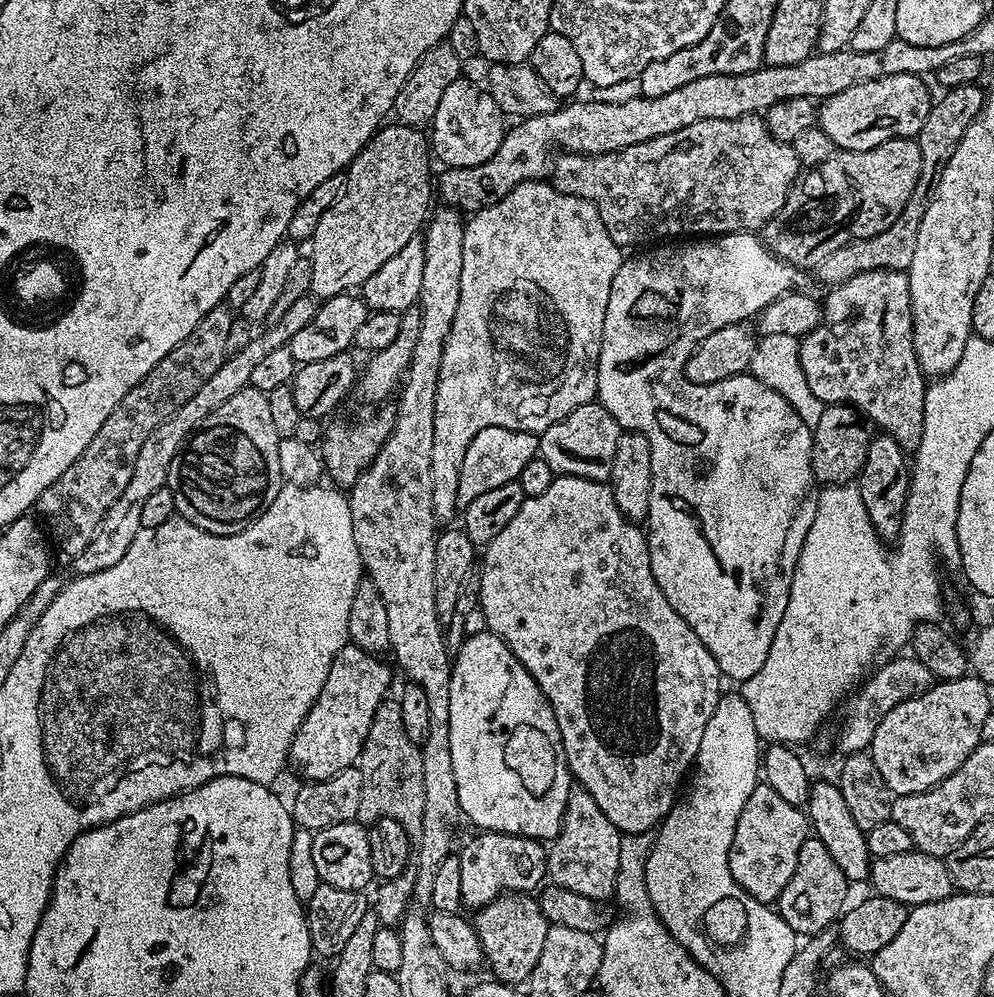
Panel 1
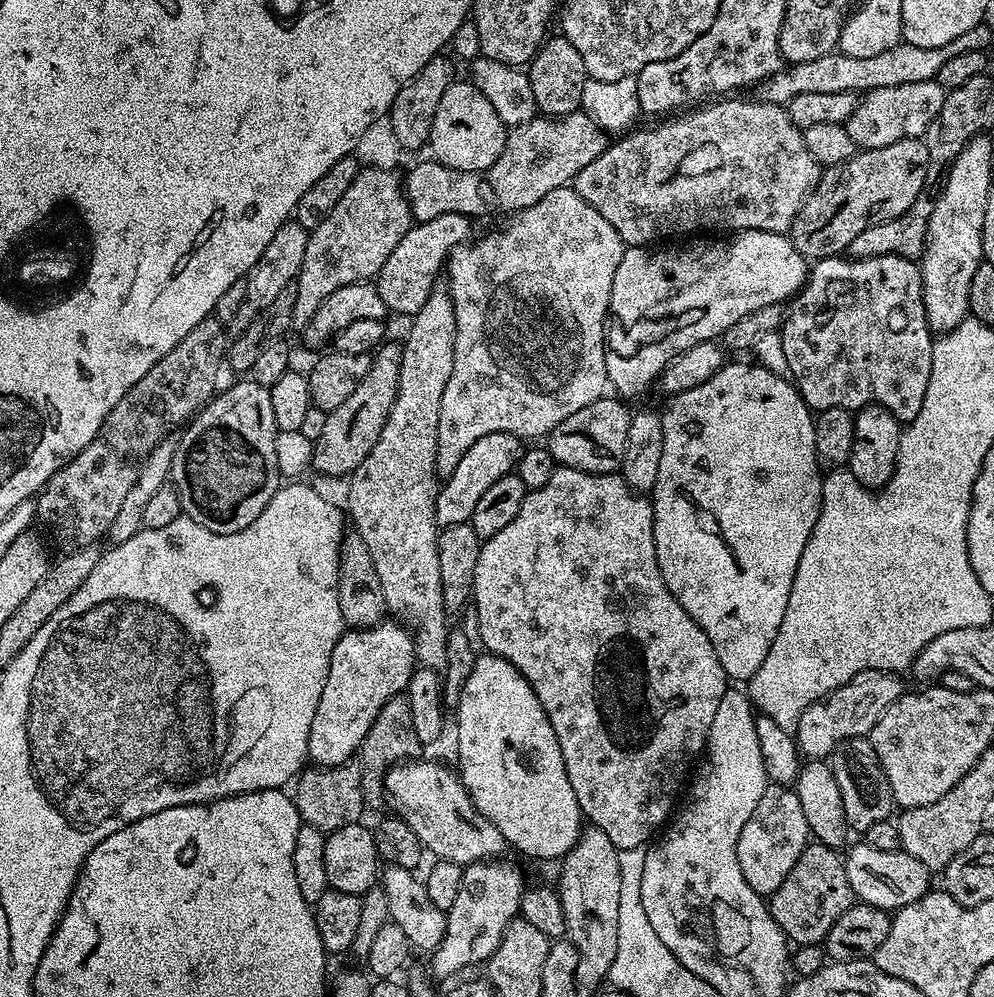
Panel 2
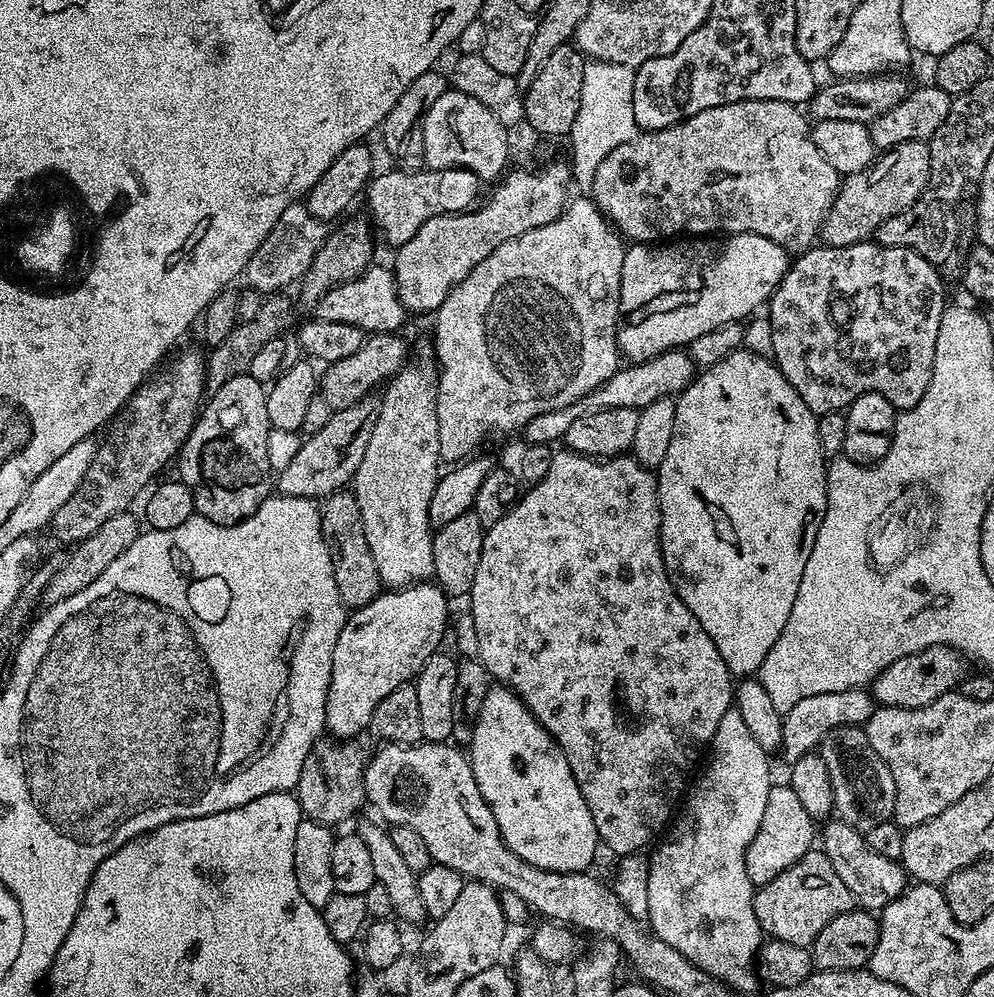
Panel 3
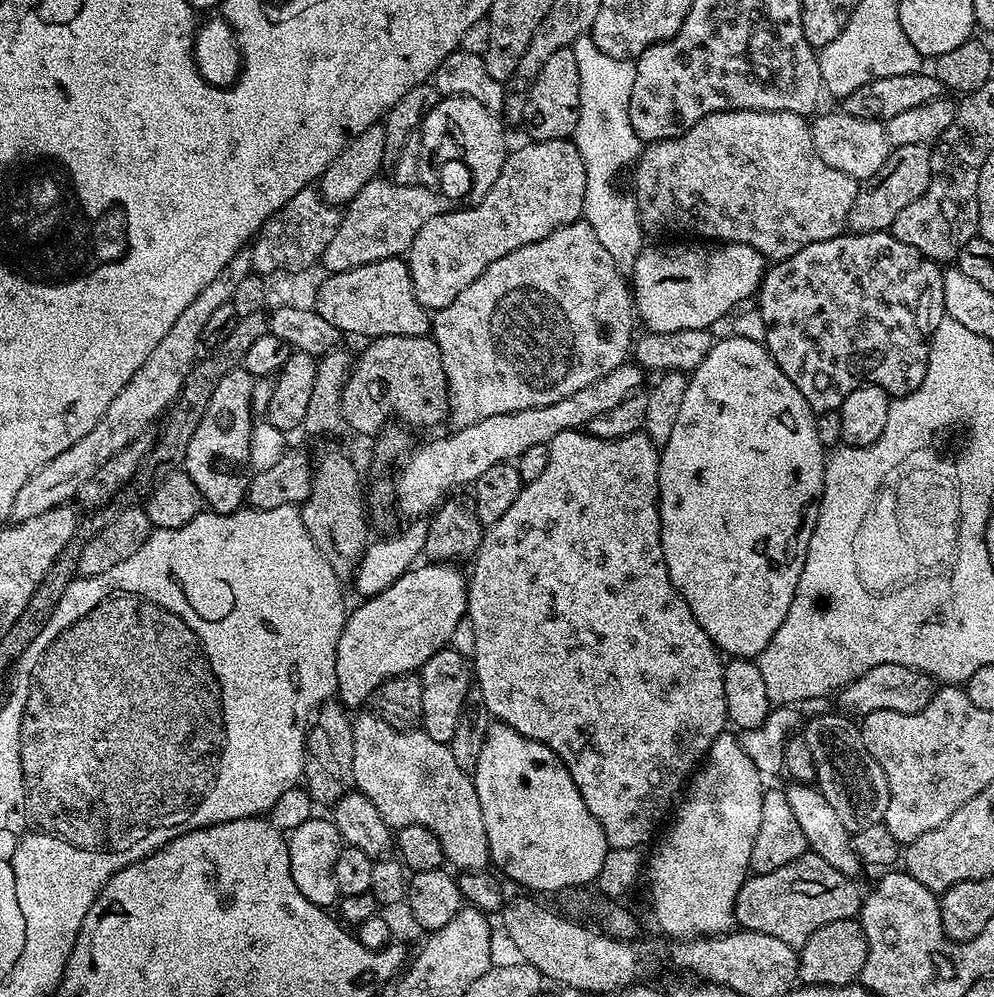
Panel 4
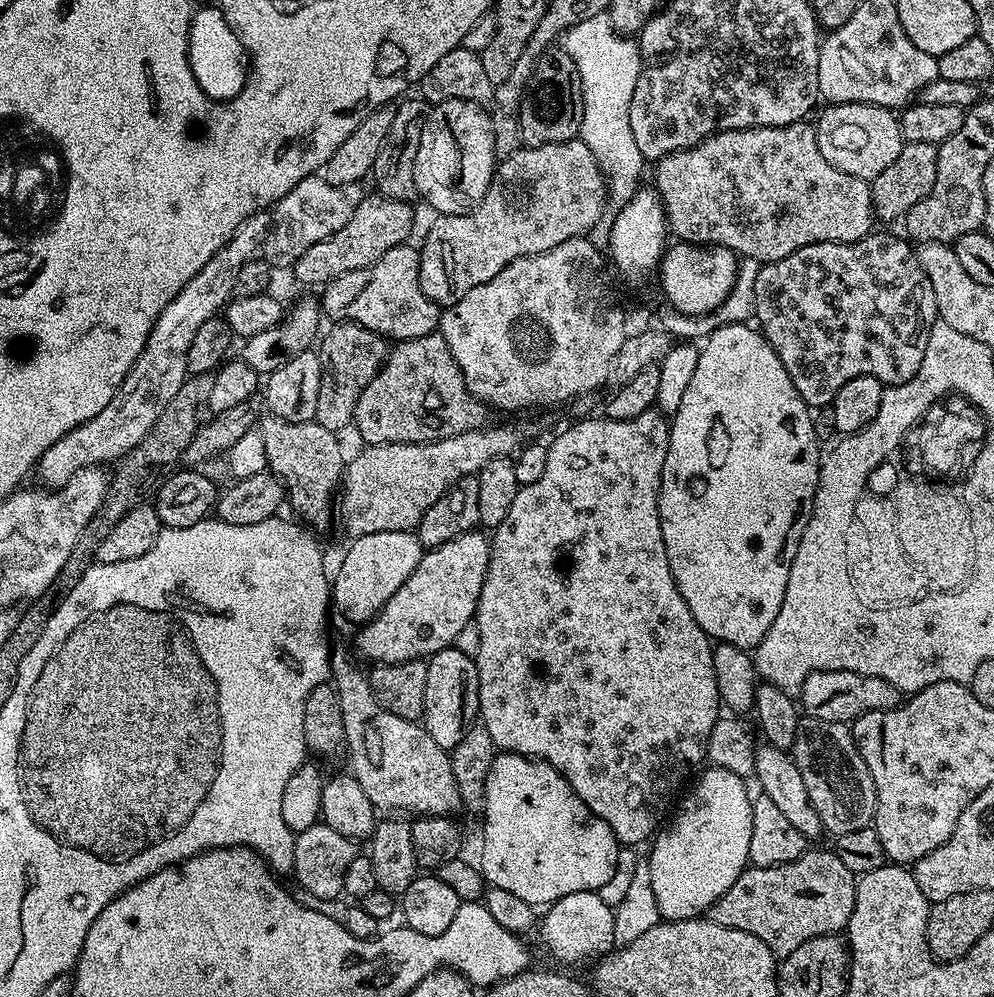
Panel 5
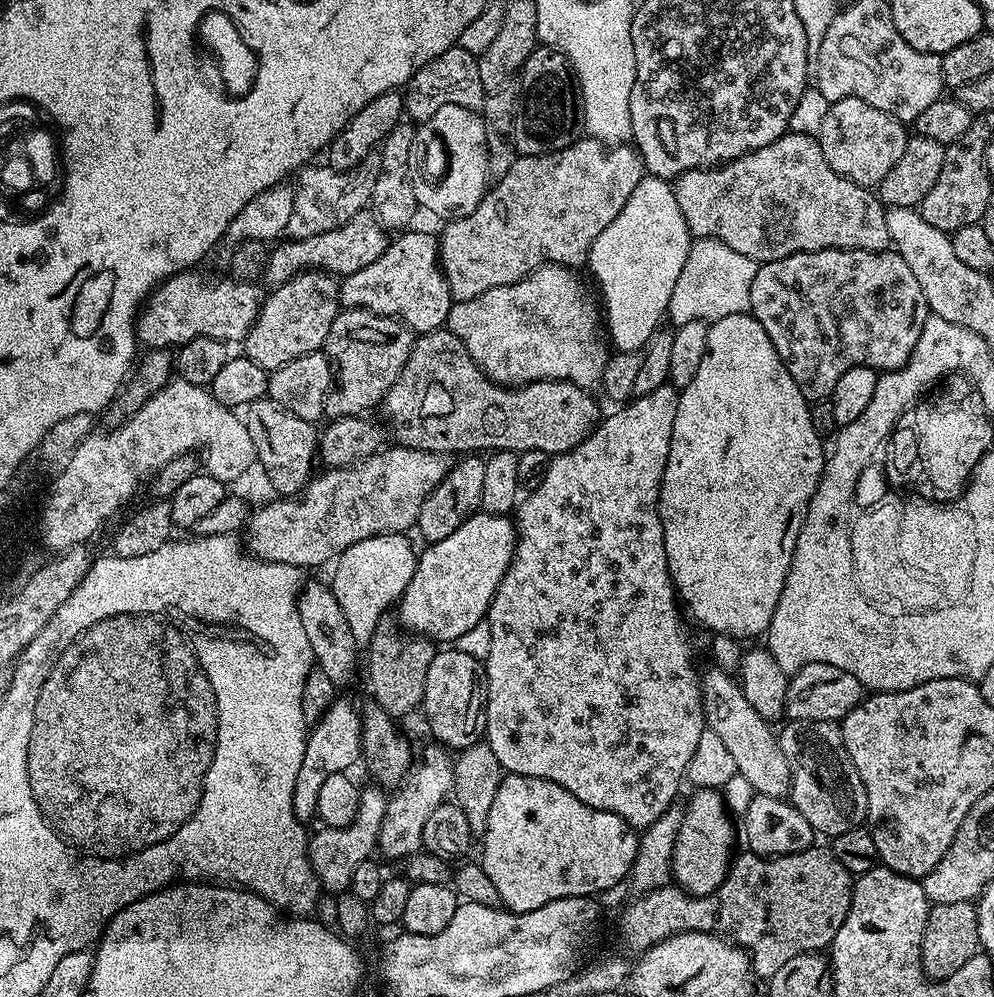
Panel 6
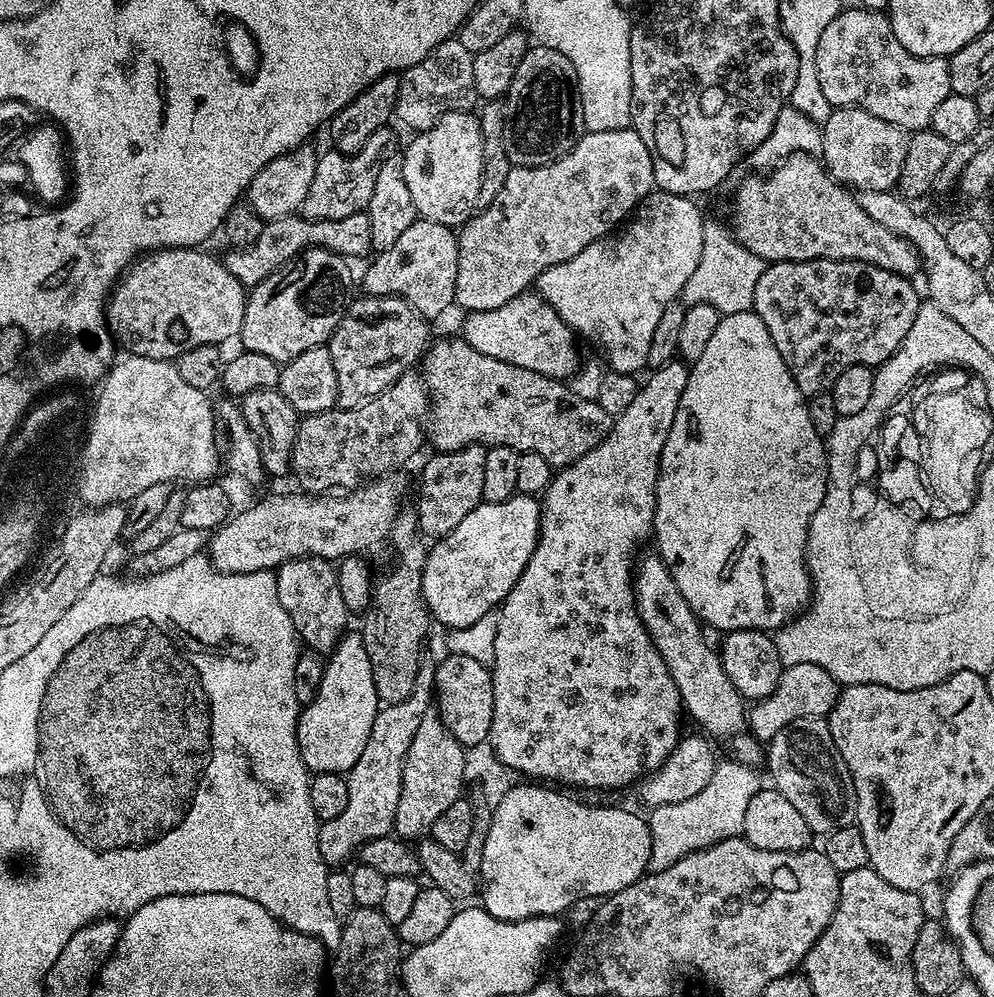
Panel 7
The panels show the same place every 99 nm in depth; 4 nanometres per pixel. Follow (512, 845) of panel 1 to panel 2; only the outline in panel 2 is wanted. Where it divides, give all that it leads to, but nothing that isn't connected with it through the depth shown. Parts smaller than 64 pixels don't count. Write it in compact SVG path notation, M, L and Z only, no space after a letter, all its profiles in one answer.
M504 858L480 860L477 864L469 864L464 868L458 899L446 914L446 934L440 945L430 953L431 975L437 981L444 980L471 964L483 965L487 962L494 950L498 950L506 926L517 919L526 881L523 874L506 861Z

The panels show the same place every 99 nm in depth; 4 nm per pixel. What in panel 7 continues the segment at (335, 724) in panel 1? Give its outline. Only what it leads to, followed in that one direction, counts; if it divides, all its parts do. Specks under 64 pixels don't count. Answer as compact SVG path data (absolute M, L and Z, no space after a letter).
M515 495L506 498L506 502L493 504L480 503L470 510L450 534L439 537L436 544L427 549L422 573L422 594L424 604L428 607L429 617L437 624L445 624L451 630L462 626L471 626L478 622L482 614L499 609L504 600L514 590L514 582L522 578L522 570L526 570L526 562L530 562L530 554L534 554L534 546L540 537L541 501L534 496Z

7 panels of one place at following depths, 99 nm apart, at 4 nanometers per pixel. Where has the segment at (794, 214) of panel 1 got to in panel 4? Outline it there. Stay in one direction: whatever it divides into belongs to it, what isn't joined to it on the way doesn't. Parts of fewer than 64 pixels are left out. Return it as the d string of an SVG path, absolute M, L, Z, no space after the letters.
M927 144L892 148L886 162L869 180L859 185L854 206L848 215L847 227L853 233L882 232L891 229L894 218L921 196L932 183L932 149Z

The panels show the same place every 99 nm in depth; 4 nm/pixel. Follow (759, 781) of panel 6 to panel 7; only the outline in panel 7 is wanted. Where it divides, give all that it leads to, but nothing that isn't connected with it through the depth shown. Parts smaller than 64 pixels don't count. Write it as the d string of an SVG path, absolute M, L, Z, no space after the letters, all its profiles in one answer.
M651 555L644 561L641 559L634 572L636 609L662 662L666 662L666 670L670 670L670 676L678 686L683 711L687 715L689 712L713 741L721 740L728 747L727 755L733 761L758 765L759 760L761 763L765 759L766 752L761 741L749 731L744 697L734 690L734 682L726 678L719 651L702 638L702 622L690 610L686 598L682 598L682 590L674 586L670 570L659 555Z

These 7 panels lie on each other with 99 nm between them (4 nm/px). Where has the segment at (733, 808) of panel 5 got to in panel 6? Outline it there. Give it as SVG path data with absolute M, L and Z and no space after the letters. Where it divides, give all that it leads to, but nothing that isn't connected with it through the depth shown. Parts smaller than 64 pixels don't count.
M701 788L691 793L692 801L683 809L680 829L673 846L671 879L692 896L711 896L728 876L734 859L732 839L738 832L732 829L733 817L725 797L711 788Z

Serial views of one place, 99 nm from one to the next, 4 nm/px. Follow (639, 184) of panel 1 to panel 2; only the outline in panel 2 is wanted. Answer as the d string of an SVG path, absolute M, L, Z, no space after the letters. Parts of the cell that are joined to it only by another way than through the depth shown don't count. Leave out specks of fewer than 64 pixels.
M736 98L709 103L709 108L697 107L692 110L697 112L689 116L677 115L672 118L677 120L669 124L645 132L633 131L628 134L633 136L625 135L620 138L625 140L609 143L607 150L577 174L576 193L618 230L628 246L648 246L663 241L660 239L671 232L700 234L703 228L708 234L719 233L719 228L725 228L728 234L750 230L787 233L808 193L815 188L821 165L806 150L803 131L794 126L787 107L765 104L759 98L732 99Z

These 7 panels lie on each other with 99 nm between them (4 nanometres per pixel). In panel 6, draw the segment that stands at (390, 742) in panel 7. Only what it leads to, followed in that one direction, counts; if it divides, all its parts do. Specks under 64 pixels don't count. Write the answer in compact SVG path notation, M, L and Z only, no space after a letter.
M380 786L364 788L360 793L360 808L356 812L354 822L345 828L321 827L320 832L312 832L308 841L308 857L310 866L318 878L321 889L325 893L339 894L350 889L350 877L360 863L373 859L377 851L378 830L382 830L382 818L388 809L388 796Z

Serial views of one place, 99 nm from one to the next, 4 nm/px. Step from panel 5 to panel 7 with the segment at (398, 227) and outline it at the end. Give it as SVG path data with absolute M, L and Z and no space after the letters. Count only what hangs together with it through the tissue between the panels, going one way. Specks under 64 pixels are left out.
M367 211L350 214L350 218L337 220L305 220L299 214L269 220L265 223L262 234L258 234L258 240L254 242L254 246L232 248L229 256L223 257L223 262L226 270L230 270L230 274L234 274L234 278L238 278L238 282L242 282L245 289L250 290L306 248L325 248L345 258L364 255L367 257L373 251L370 218Z

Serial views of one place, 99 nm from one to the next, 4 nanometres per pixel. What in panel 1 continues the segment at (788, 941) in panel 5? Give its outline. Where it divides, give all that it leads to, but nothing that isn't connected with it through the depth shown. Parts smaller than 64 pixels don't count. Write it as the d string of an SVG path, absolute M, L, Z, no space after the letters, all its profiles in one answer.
M809 838L804 841L802 850L798 850L798 866L794 866L794 874L790 882L786 882L786 890L782 890L780 895L780 917L784 919L786 926L790 926L790 930L796 932L797 937L817 936L839 921L849 903L848 888L850 882L842 874L838 862L834 862L830 850L826 850L820 840Z

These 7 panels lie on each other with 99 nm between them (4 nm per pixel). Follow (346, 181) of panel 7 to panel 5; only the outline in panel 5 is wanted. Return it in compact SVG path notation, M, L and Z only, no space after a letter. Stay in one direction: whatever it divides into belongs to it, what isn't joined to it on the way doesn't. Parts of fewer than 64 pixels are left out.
M317 174L302 178L290 194L286 194L271 209L272 225L266 234L266 242L262 249L262 258L266 263L271 264L273 269L291 269L318 242L330 238L330 234L338 234L346 222L358 210L358 202L365 198L365 189L360 184L350 186L330 186L323 175Z

